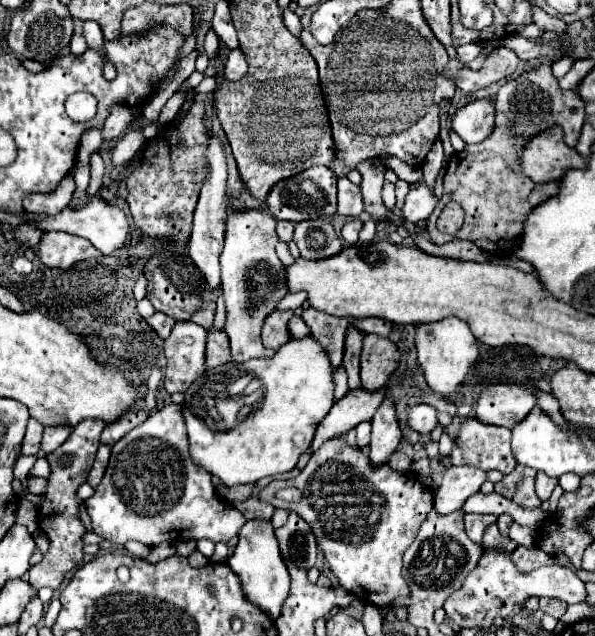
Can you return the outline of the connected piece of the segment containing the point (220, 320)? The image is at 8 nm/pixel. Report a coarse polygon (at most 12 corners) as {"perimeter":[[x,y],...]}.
{"perimeter":[[223,289],[217,299],[215,318],[211,329],[223,329],[226,310]]}

